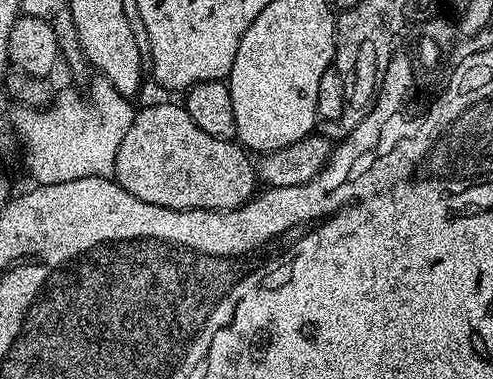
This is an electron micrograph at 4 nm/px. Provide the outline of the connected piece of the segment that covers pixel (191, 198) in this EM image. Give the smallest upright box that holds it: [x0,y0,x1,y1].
[113,101,256,209]

